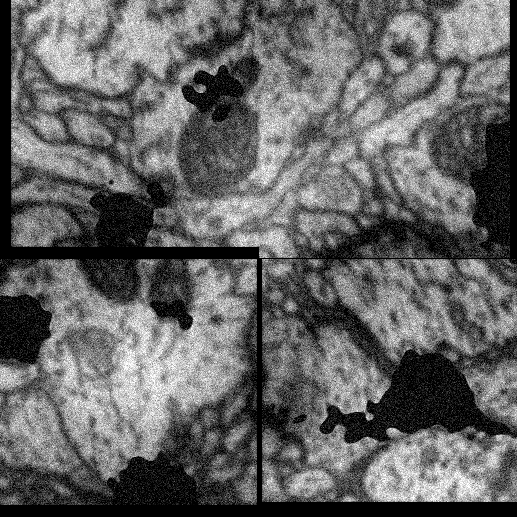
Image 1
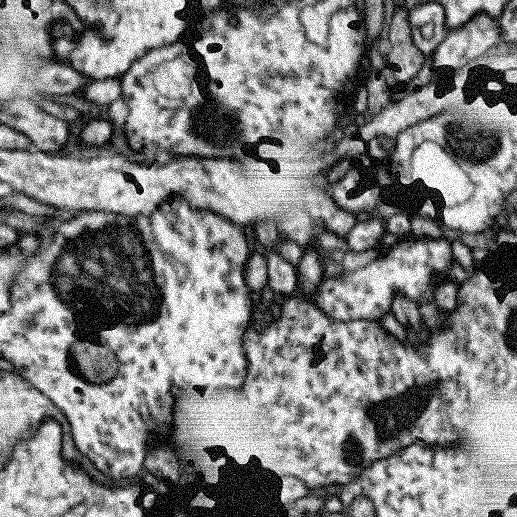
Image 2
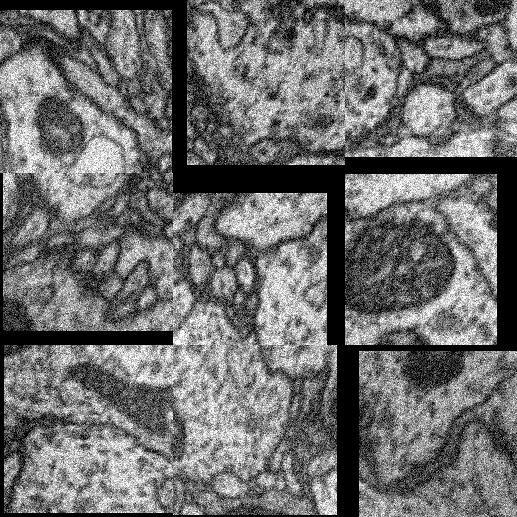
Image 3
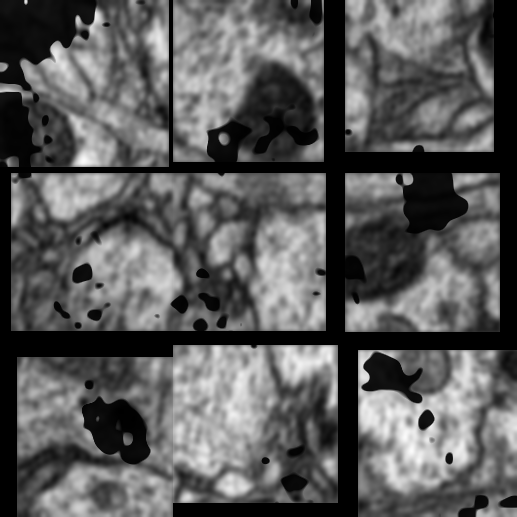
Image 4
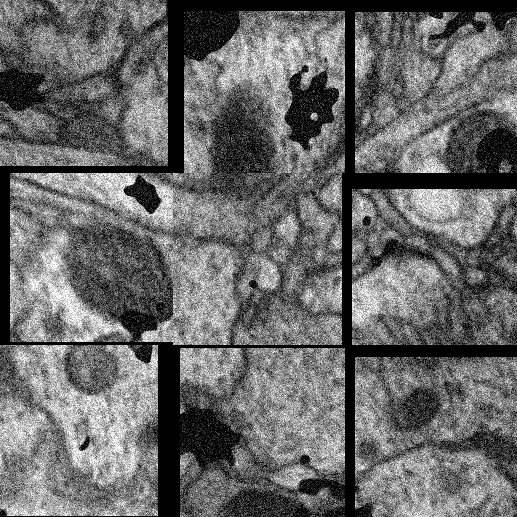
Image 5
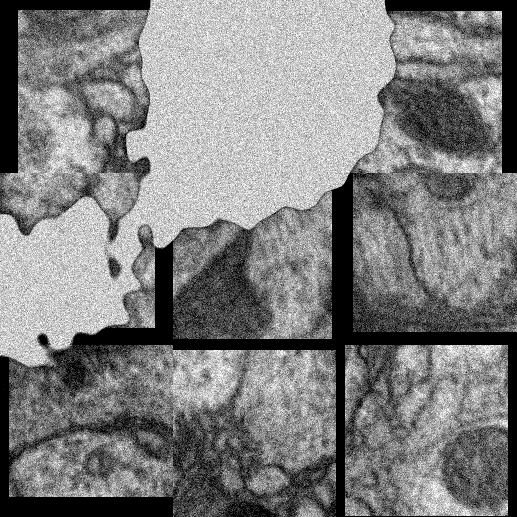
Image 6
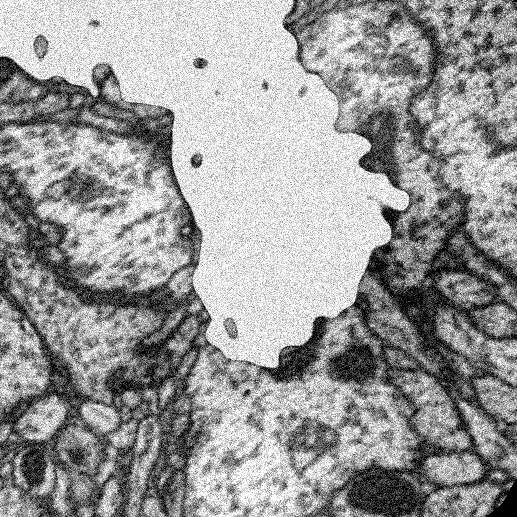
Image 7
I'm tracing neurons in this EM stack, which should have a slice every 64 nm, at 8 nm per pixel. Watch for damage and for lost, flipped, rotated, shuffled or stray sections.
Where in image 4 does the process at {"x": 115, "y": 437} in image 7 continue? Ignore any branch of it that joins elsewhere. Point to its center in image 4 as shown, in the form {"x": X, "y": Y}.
{"x": 271, "y": 472}

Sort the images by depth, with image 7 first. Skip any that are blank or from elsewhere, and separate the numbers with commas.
7, 1, 6, 4, 5, 2, 3

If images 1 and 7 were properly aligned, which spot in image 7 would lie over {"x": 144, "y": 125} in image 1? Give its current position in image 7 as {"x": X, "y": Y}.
{"x": 434, "y": 239}

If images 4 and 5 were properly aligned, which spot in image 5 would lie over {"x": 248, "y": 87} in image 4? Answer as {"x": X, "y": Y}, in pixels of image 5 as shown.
{"x": 268, "y": 111}

